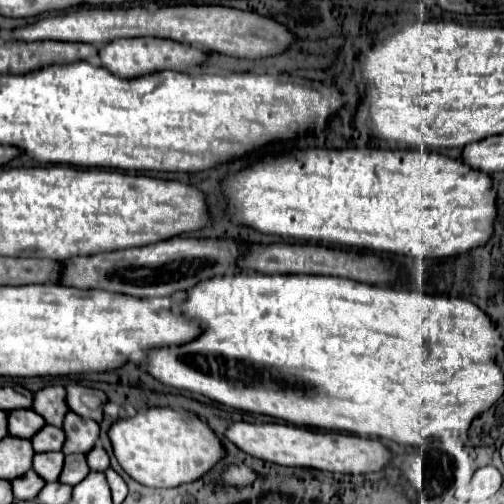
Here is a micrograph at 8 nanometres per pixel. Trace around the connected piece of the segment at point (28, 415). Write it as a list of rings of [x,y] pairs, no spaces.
[[[17,409],[9,413],[9,433],[13,437],[31,439],[43,425],[45,425],[45,419],[33,409]]]

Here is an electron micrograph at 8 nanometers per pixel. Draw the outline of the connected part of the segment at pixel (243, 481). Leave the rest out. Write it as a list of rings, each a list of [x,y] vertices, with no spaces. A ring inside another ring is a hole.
[[[229,467],[221,479],[221,483],[229,483],[229,485],[239,485],[239,487],[245,487],[247,483],[253,483],[253,481],[260,480],[262,476],[257,473],[253,473],[251,469],[247,467]]]

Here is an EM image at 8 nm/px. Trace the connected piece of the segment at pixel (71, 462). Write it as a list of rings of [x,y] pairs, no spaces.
[[[71,453],[65,457],[65,467],[63,467],[59,481],[77,485],[79,481],[83,481],[87,477],[87,473],[89,473],[89,465],[87,465],[85,453]]]

